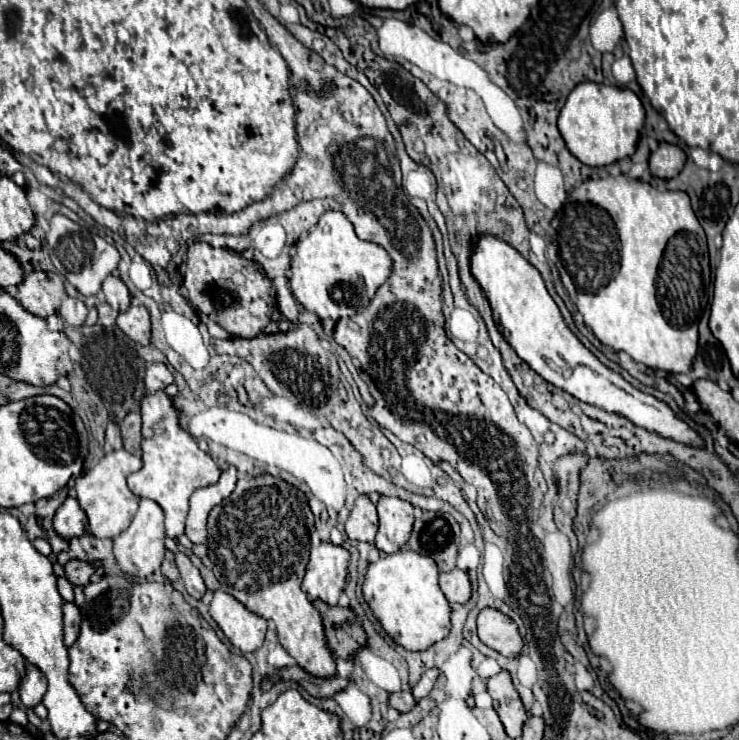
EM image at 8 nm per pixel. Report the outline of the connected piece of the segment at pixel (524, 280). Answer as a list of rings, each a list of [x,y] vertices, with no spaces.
[[[481,236],[473,246],[471,272],[489,298],[501,334],[509,340],[519,358],[523,358],[547,382],[569,392],[581,402],[621,414],[635,426],[641,426],[663,438],[671,438],[695,448],[705,446],[703,436],[683,422],[665,402],[631,386],[621,374],[601,364],[599,358],[579,342],[579,338],[567,328],[559,306],[549,296],[539,270],[531,266],[513,246],[493,236]]]

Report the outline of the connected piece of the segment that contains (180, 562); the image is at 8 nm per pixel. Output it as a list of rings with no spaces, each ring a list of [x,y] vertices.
[[[177,552],[175,554],[175,562],[177,562],[177,568],[179,568],[179,572],[181,572],[181,578],[183,578],[183,582],[185,582],[185,588],[187,588],[187,592],[193,596],[193,598],[201,598],[203,594],[205,594],[205,582],[203,582],[203,578],[201,578],[201,574],[199,574],[199,570],[191,564],[191,560],[183,554],[183,552]]]

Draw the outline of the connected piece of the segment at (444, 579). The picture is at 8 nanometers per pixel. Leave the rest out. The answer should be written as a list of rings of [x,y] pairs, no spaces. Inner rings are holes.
[[[455,568],[451,572],[441,572],[439,576],[439,586],[445,594],[445,598],[453,604],[453,602],[461,602],[465,604],[471,598],[471,582],[469,582],[469,574]]]

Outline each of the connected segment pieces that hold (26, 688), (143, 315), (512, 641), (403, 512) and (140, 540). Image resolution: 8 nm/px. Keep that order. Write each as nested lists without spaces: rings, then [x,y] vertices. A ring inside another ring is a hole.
[[[27,664],[27,674],[19,686],[19,694],[25,706],[37,706],[47,692],[47,678],[39,672],[37,666]]]
[[[131,304],[127,312],[121,312],[117,316],[117,326],[135,342],[139,344],[149,344],[151,342],[151,322],[149,322],[149,312],[145,306]]]
[[[483,608],[477,618],[477,630],[481,642],[497,650],[503,656],[517,658],[523,648],[523,638],[517,624],[495,608]]]
[[[381,496],[377,502],[377,512],[379,532],[375,538],[375,546],[385,554],[393,554],[401,550],[401,546],[405,546],[407,538],[411,536],[411,526],[415,522],[413,504],[401,498]]]
[[[143,498],[139,502],[139,510],[133,516],[133,522],[127,530],[123,530],[119,536],[113,538],[113,552],[117,558],[117,564],[121,568],[121,572],[125,572],[127,576],[139,576],[139,578],[147,578],[151,576],[163,562],[163,554],[165,554],[165,526],[163,526],[163,510],[155,500],[147,500]]]

